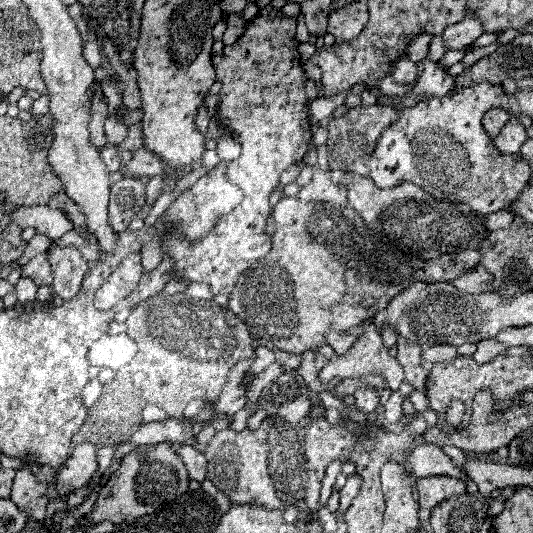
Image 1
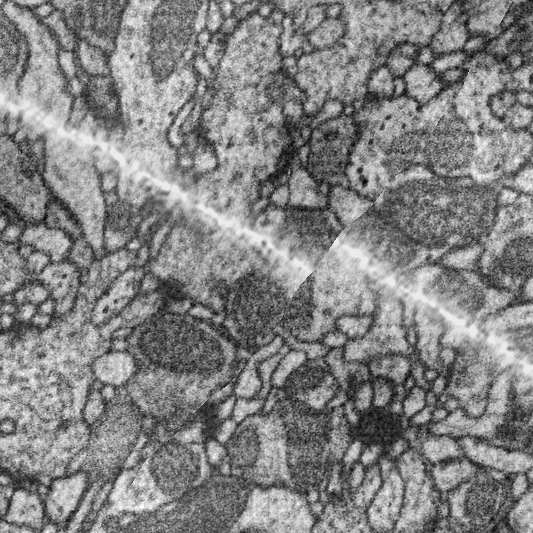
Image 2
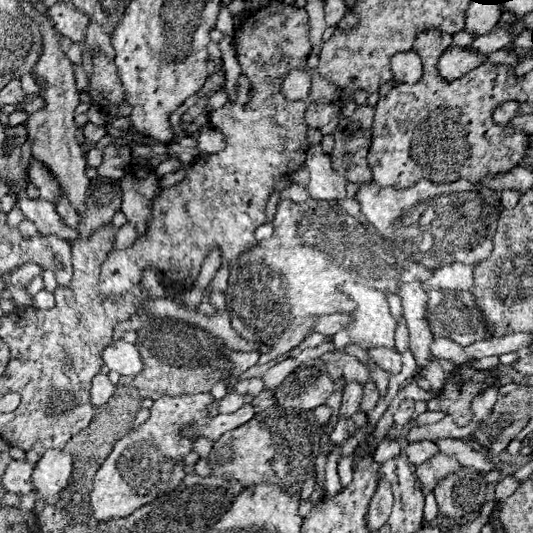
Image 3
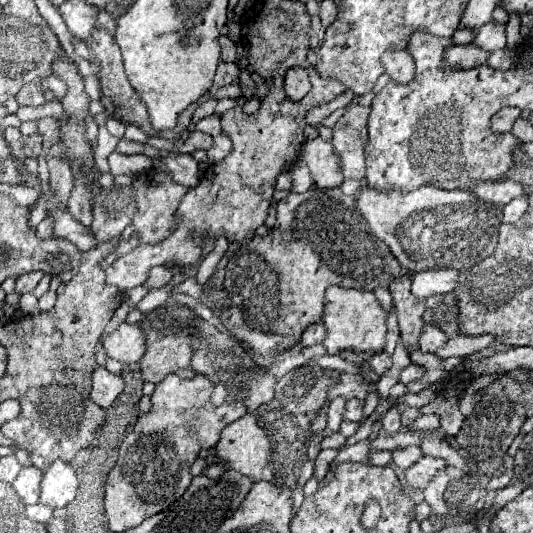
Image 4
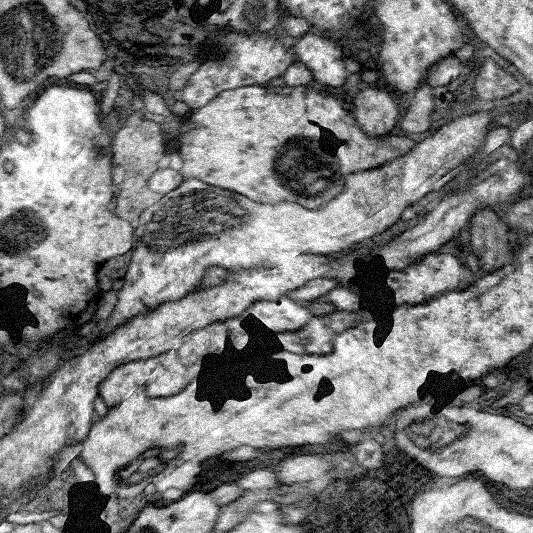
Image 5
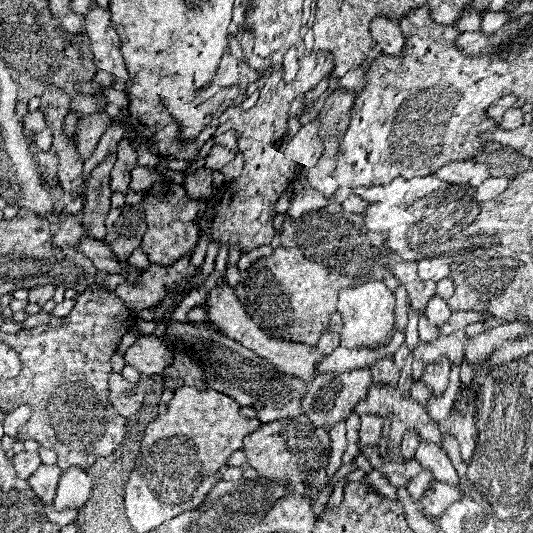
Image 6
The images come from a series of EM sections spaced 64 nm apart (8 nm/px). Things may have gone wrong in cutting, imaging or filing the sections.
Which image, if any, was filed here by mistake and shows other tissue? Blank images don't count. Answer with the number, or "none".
5

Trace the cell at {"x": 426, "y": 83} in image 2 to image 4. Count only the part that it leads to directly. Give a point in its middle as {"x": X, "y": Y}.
{"x": 461, "y": 56}

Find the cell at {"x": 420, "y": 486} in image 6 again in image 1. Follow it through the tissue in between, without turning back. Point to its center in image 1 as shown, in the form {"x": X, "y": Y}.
{"x": 427, "y": 460}

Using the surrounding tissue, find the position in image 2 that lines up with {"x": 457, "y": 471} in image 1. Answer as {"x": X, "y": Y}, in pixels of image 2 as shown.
{"x": 477, "y": 460}

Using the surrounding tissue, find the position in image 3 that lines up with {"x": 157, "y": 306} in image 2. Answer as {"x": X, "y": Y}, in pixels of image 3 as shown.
{"x": 157, "y": 303}

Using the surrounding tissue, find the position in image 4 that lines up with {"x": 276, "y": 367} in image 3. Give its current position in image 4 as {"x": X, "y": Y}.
{"x": 271, "y": 365}

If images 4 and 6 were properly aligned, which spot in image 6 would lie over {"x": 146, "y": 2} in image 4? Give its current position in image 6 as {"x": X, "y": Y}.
{"x": 152, "y": 0}

